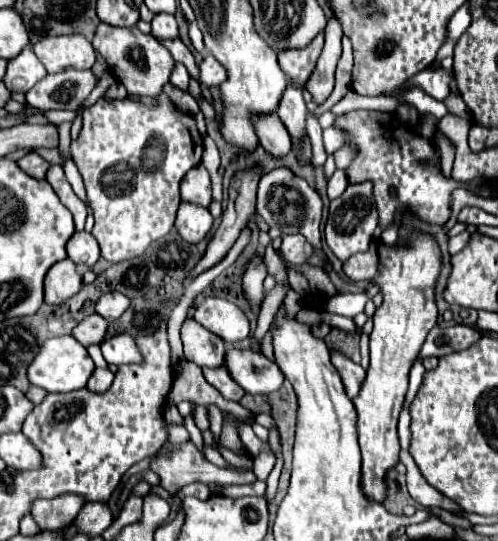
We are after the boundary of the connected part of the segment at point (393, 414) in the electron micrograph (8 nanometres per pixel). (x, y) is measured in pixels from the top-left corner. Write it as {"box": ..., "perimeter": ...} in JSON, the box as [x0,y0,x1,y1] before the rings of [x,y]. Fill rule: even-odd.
{"box":[343,234,441,502],"perimeter":[[[413,234],[407,246],[397,244],[393,248],[387,248],[377,240],[377,244],[369,246],[365,254],[355,254],[343,264],[343,272],[349,276],[349,280],[373,280],[381,286],[383,294],[383,304],[373,316],[375,326],[371,332],[371,364],[367,368],[363,388],[353,398],[363,456],[363,490],[375,502],[383,502],[385,498],[385,472],[395,468],[399,462],[397,420],[407,394],[409,370],[427,334],[438,324],[435,322],[435,280],[439,276],[439,268],[441,252],[429,234]]]}

